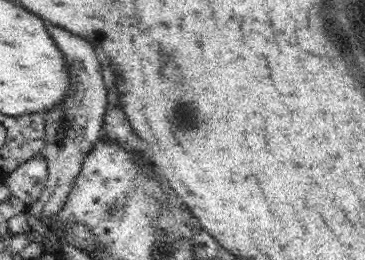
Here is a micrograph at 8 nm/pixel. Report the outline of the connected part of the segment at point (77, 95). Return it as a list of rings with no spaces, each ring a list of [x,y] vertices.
[[[47,22],[45,26],[47,26],[51,38],[55,40],[57,48],[65,56],[65,62],[69,66],[71,84],[69,84],[69,92],[61,100],[61,104],[57,104],[53,110],[44,114],[47,140],[45,140],[45,146],[41,153],[48,162],[47,182],[45,189],[39,195],[39,200],[31,204],[27,210],[43,224],[49,220],[54,223],[58,212],[67,202],[67,195],[75,184],[85,157],[94,147],[95,141],[99,140],[103,134],[104,116],[108,104],[108,89],[103,83],[101,64],[97,60],[93,46],[87,40],[83,40],[81,36],[75,36],[59,26],[53,26],[51,22]]]

